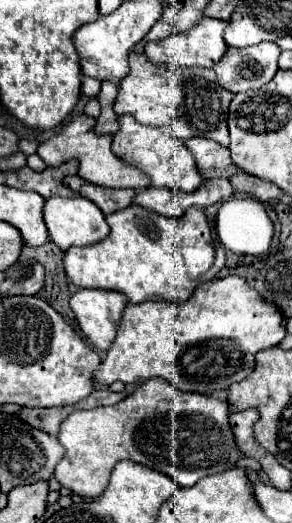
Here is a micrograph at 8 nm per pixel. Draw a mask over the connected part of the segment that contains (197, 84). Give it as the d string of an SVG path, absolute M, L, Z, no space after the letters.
M135 50L129 54L129 68L129 74L117 84L117 114L131 114L141 124L169 128L169 134L179 140L201 136L229 146L227 110L233 94L219 86L215 70L171 68L167 64L153 64Z

